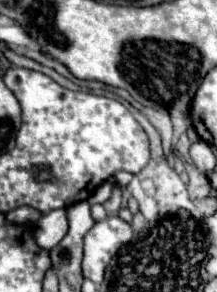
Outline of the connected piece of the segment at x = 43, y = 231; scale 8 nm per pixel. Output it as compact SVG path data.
M52 210L38 220L38 224L34 228L34 240L44 250L50 250L64 238L66 232L68 232L66 212L64 210Z

